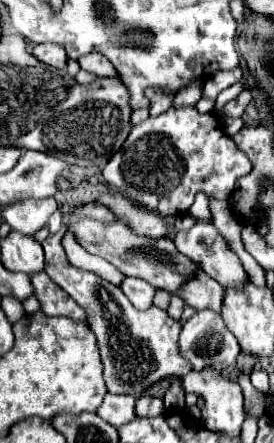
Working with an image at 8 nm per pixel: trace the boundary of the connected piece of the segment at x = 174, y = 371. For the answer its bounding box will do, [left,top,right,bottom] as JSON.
[42,202,192,398]

